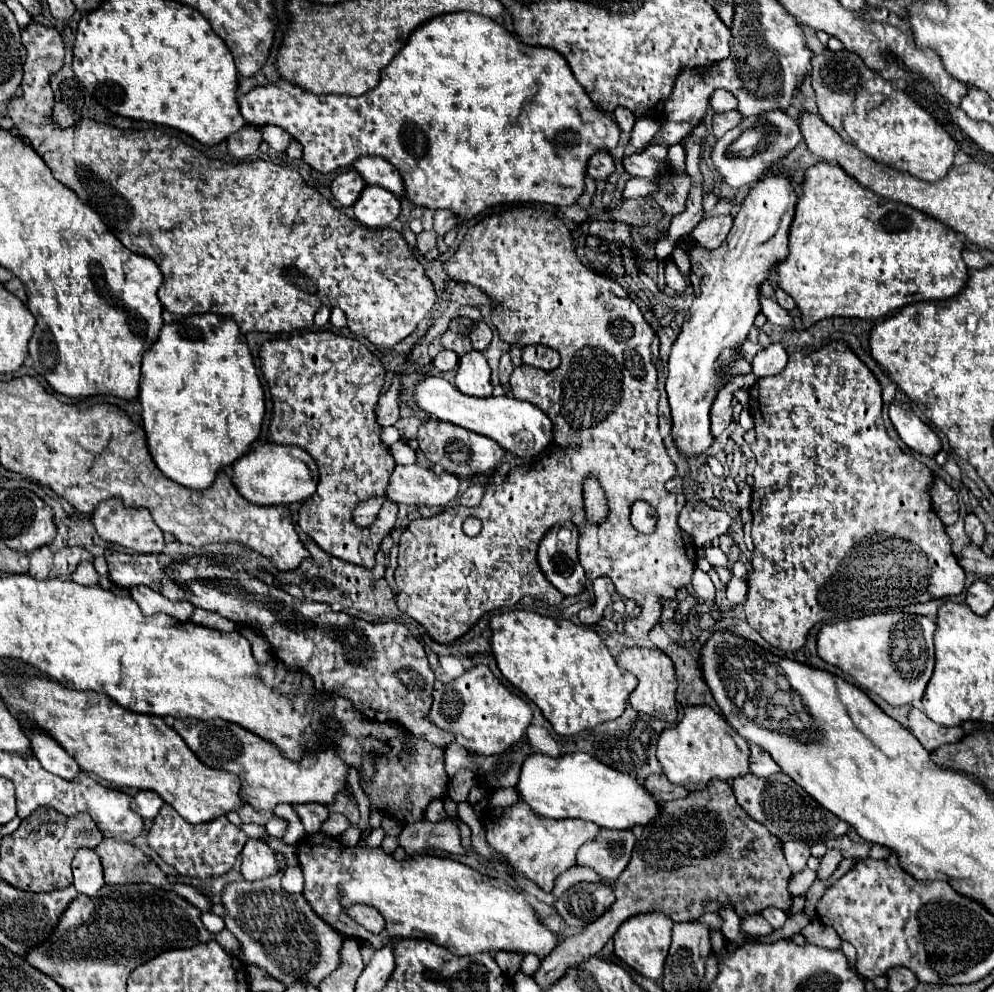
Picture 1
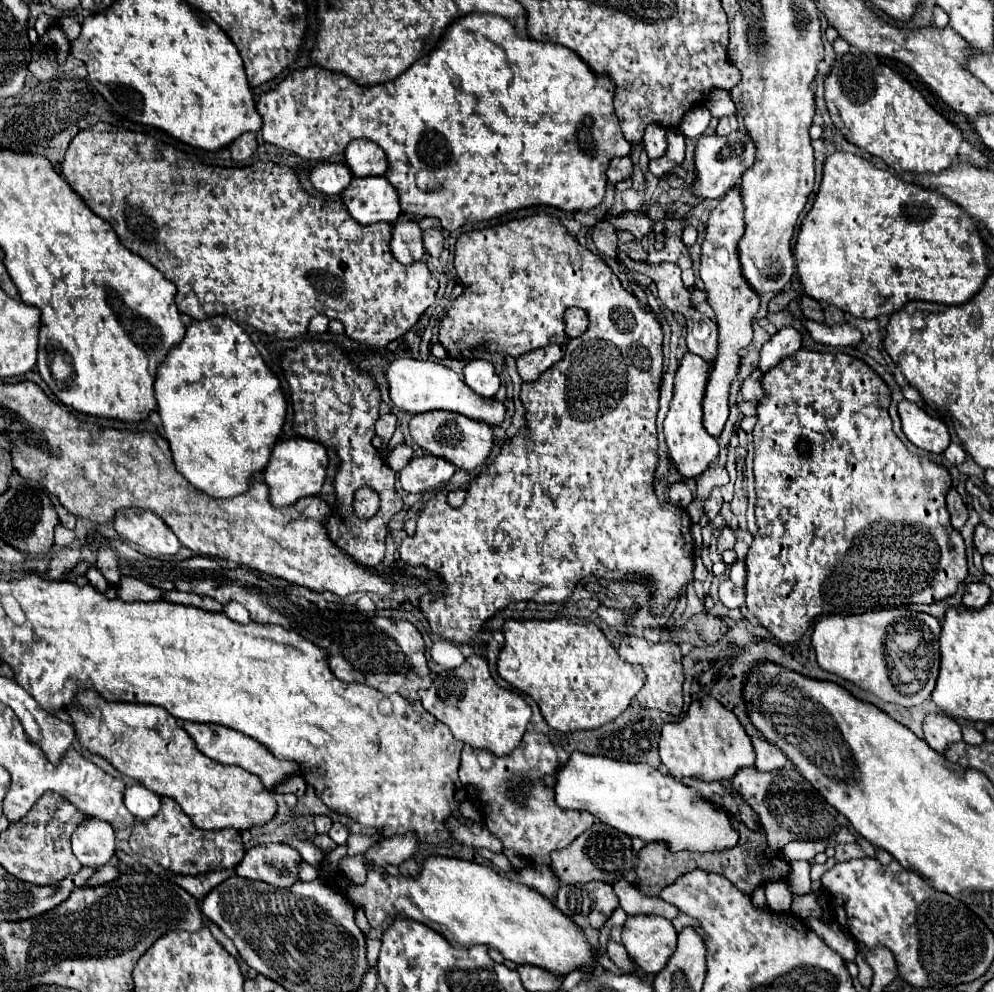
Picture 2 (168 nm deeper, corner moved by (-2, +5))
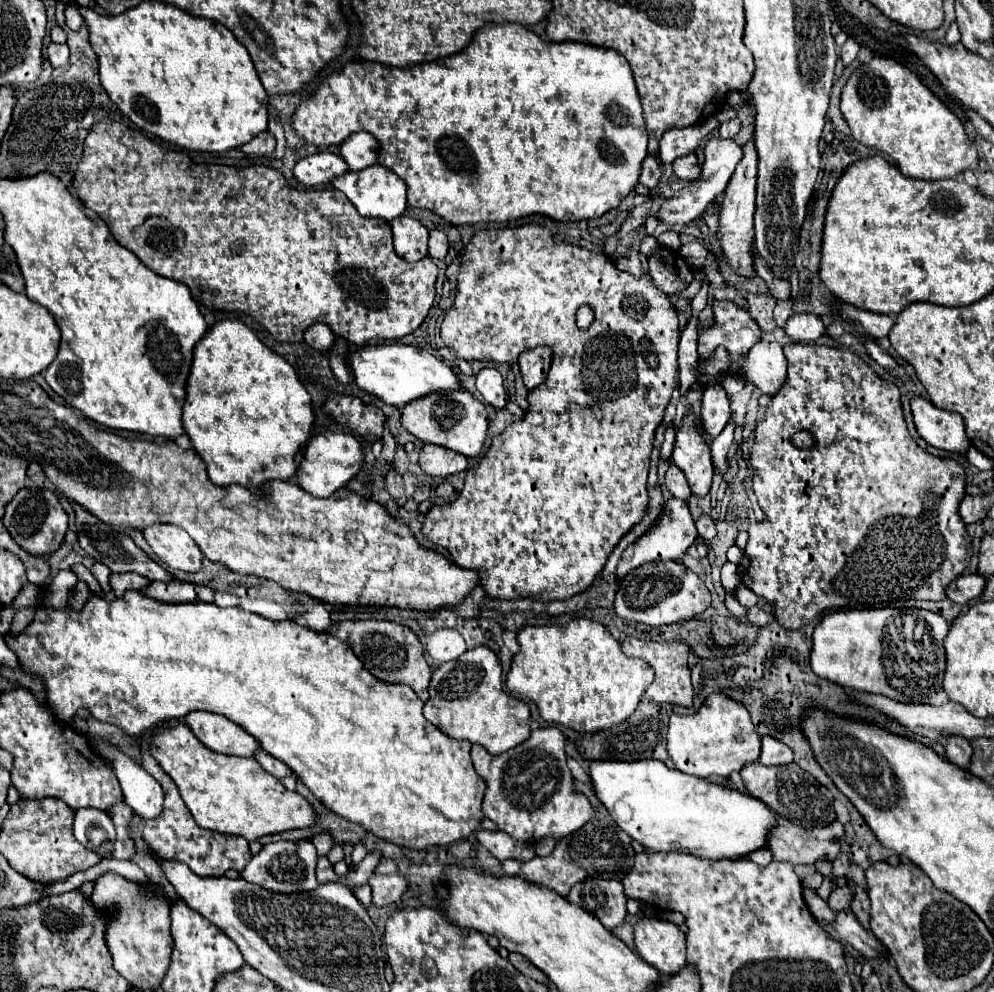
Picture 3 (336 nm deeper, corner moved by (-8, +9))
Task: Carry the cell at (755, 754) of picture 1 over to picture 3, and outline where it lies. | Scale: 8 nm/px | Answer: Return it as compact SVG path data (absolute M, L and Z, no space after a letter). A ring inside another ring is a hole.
M762 736L762 754L760 754L762 764L766 764L766 766L790 764L792 758L794 758L794 752L786 744L782 744L770 736Z

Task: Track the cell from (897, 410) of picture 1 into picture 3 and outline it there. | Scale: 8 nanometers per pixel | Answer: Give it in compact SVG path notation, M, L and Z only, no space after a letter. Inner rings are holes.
M912 398L910 402L918 434L934 448L964 454L970 440L964 432L964 420L956 412L936 408L930 400Z

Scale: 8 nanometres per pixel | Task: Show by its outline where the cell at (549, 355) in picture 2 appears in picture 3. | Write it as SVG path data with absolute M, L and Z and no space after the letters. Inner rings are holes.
M538 346L538 348L526 350L520 354L518 366L522 372L524 386L528 390L534 390L546 382L546 376L550 370L550 360L552 360L552 350L546 346Z

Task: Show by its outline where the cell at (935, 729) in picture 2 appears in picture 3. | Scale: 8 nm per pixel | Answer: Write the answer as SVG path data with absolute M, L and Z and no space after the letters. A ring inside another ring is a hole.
M950 736L946 740L946 758L948 762L952 762L954 766L958 768L968 768L970 764L970 758L972 758L972 746L966 738L960 738L960 736Z

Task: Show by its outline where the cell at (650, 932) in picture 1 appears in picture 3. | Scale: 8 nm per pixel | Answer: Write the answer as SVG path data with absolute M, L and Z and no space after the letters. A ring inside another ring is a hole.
M642 918L634 926L634 940L638 954L660 974L672 976L686 964L686 936L672 922Z

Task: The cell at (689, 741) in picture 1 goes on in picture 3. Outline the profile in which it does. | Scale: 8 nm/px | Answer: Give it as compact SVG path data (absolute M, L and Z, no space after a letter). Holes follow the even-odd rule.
M722 692L710 694L692 716L672 716L668 726L668 754L674 768L698 778L716 780L740 772L760 756L760 736L754 730L748 710Z

